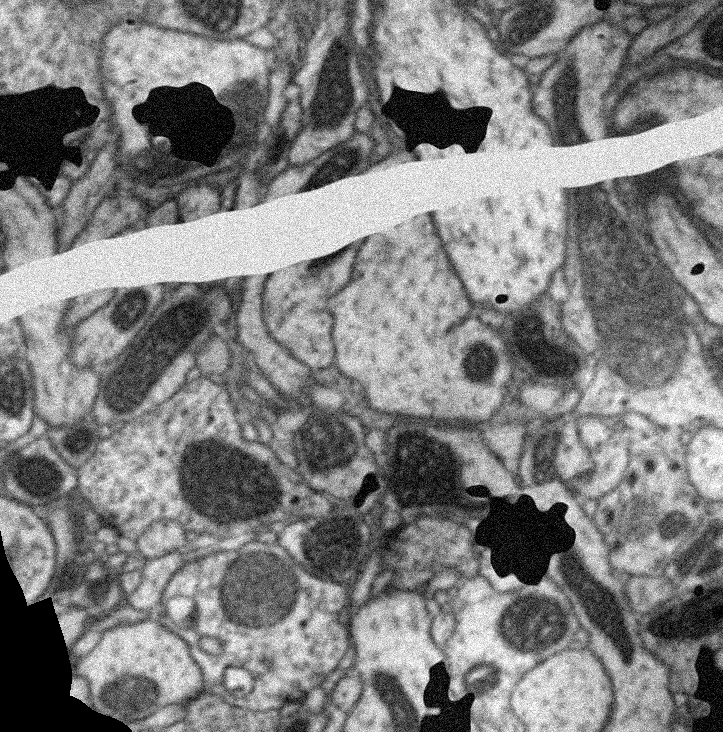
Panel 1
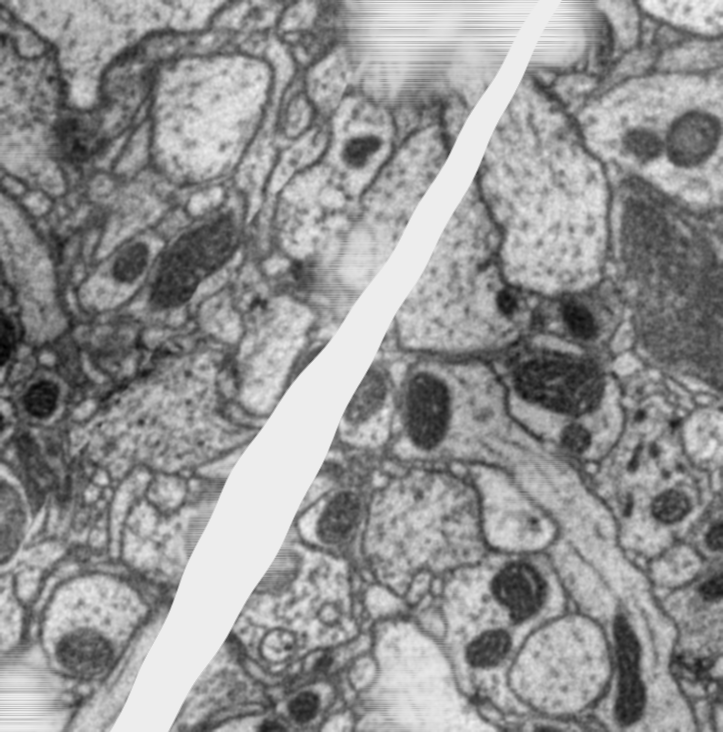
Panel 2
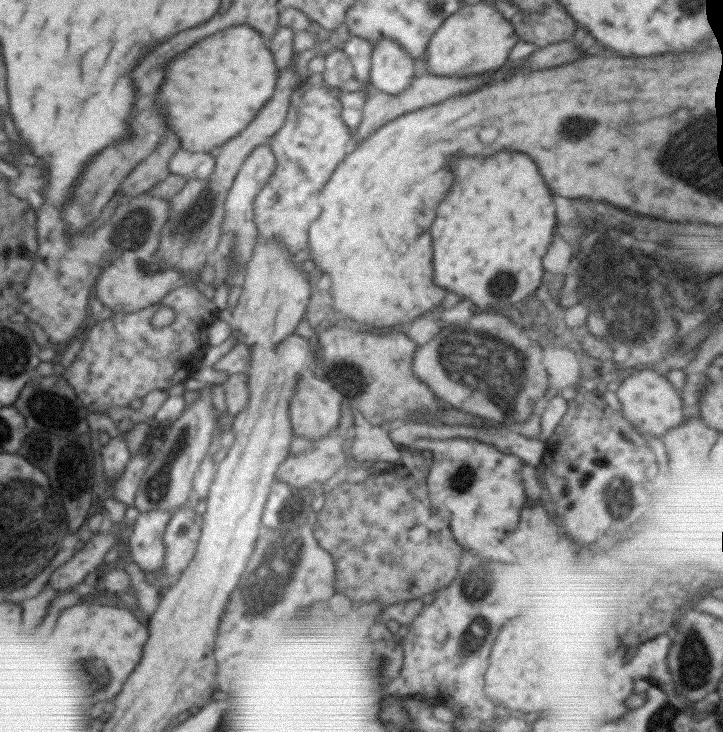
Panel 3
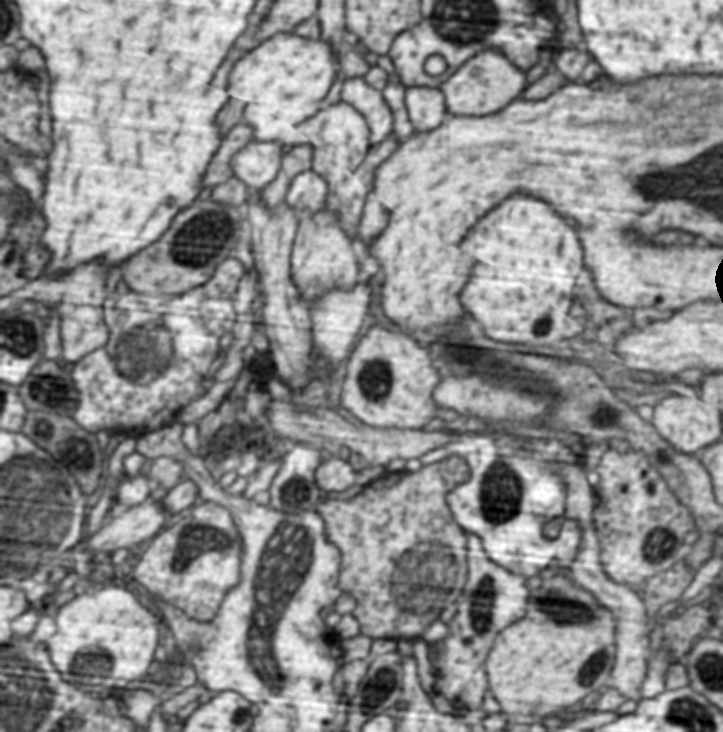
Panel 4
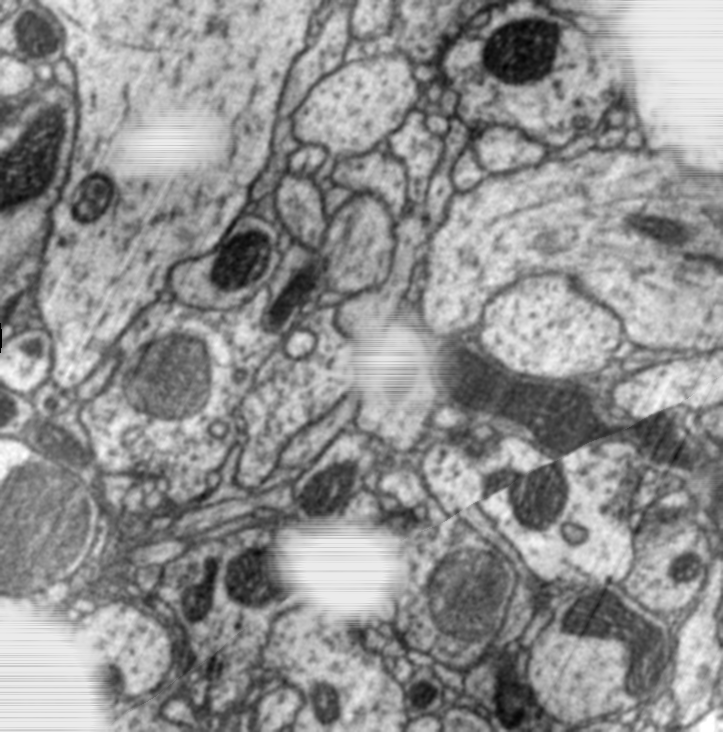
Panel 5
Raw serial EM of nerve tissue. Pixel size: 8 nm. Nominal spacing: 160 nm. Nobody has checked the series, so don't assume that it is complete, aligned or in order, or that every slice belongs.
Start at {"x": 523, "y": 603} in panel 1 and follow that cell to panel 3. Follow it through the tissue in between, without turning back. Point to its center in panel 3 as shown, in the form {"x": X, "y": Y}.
{"x": 446, "y": 652}

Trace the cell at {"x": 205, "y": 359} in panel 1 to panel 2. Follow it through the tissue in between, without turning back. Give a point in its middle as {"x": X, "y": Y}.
{"x": 216, "y": 316}

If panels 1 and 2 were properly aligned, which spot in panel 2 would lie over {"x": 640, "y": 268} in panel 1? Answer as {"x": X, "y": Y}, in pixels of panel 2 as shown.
{"x": 677, "y": 240}

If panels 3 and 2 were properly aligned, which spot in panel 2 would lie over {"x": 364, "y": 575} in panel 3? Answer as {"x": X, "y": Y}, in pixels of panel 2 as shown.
{"x": 401, "y": 568}

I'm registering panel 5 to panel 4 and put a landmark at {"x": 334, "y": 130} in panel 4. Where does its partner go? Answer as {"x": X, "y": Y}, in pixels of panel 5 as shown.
{"x": 382, "y": 171}

